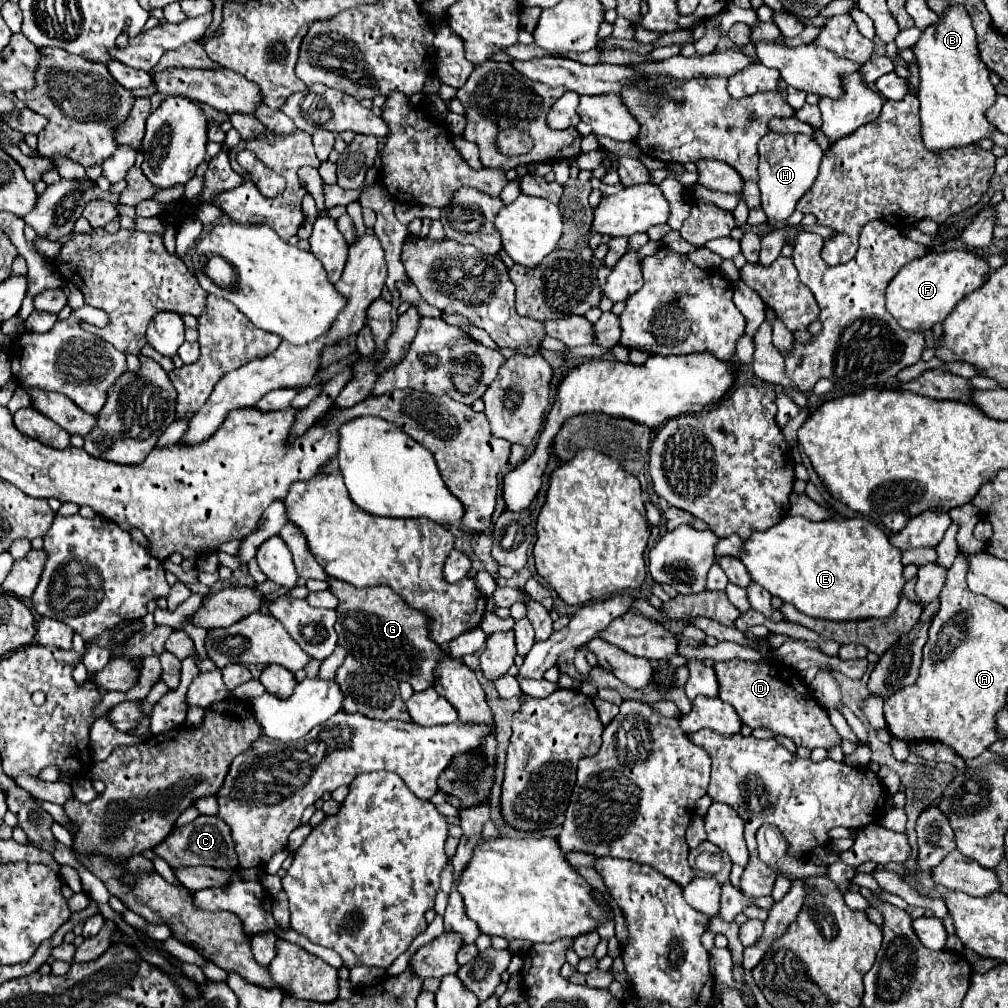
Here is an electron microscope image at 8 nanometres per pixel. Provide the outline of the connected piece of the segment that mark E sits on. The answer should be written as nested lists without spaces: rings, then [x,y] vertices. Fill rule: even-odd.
[[[787,515],[783,521],[779,521],[779,525],[773,525],[761,533],[751,533],[751,537],[743,541],[743,553],[739,559],[755,583],[765,587],[783,603],[791,603],[797,611],[815,619],[857,621],[867,617],[889,617],[895,611],[899,595],[905,587],[901,551],[889,543],[887,535],[879,527],[863,517],[833,517],[813,523],[799,515]]]

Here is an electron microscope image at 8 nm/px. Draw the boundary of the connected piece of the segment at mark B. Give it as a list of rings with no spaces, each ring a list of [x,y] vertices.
[[[963,5],[945,7],[943,15],[937,19],[935,25],[923,29],[919,41],[911,47],[917,63],[919,63],[919,101],[921,101],[921,127],[923,127],[923,141],[931,151],[943,151],[951,147],[963,147],[975,143],[979,139],[987,139],[995,127],[987,121],[985,111],[995,103],[995,87],[989,81],[989,69],[979,59],[975,29],[971,25],[971,17]]]

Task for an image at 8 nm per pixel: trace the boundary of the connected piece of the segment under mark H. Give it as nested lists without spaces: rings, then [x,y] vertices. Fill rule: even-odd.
[[[769,131],[759,141],[759,189],[761,207],[769,223],[781,223],[795,211],[797,201],[811,189],[815,177],[819,175],[819,161],[823,157],[821,147],[813,137],[799,133],[775,133]]]

